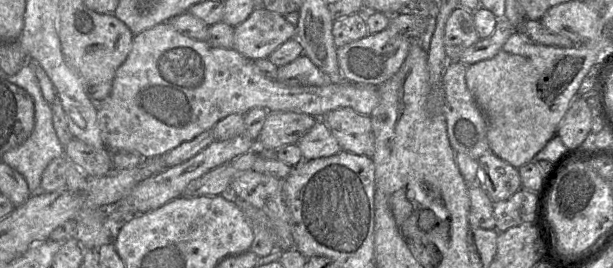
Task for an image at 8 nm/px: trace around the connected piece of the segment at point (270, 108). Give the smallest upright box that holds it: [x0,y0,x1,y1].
[97,22,379,159]

